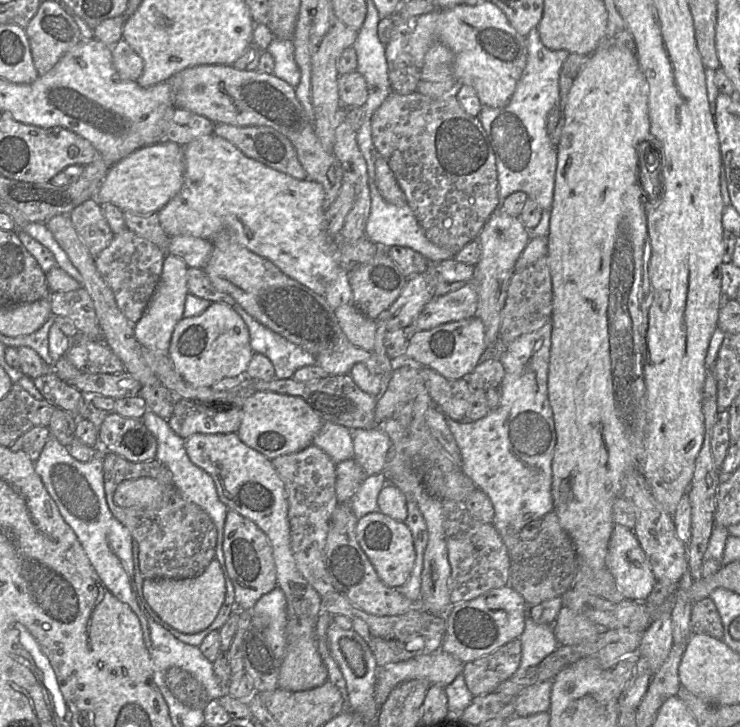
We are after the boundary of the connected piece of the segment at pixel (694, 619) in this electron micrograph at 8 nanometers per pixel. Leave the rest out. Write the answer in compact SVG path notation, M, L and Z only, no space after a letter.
M709 597L693 604L690 626L692 634L706 634L718 640L723 639L721 617L713 600Z

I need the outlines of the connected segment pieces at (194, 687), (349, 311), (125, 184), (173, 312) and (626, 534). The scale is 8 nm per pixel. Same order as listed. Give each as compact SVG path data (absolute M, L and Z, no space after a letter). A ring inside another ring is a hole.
M180 667L169 668L165 673L165 682L173 696L191 709L203 711L210 701L203 685Z
M352 303L335 309L337 321L349 341L356 347L373 352L377 321L365 316Z
M163 140L144 146L109 168L95 198L122 211L152 214L161 210L181 189L184 181L184 152L180 145Z
M166 254L157 287L142 315L134 324L134 336L145 348L168 354L172 333L176 324L183 318L187 286L188 266L177 256Z
M615 524L608 543L605 566L626 599L644 602L648 598L656 579L631 529Z

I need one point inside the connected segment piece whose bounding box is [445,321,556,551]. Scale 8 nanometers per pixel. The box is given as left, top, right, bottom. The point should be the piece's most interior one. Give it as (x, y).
(508, 454)

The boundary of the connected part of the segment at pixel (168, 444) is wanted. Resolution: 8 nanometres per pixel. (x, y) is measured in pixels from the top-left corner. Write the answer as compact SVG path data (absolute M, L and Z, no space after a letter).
M147 410L144 413L142 420L146 428L153 434L153 436L157 440L157 452L156 452L155 459L157 459L158 461L160 461L161 463L163 463L169 468L169 470L173 475L173 484L176 487L179 494L186 501L196 504L201 509L203 509L210 516L210 518L212 519L217 529L218 535L217 535L215 558L219 561L223 571L225 586L226 586L226 594L225 594L224 602L216 618L208 628L195 634L181 633L165 622L165 627L167 628L167 631L175 635L177 639L179 638L180 640L184 642L189 642L189 643L202 642L203 639L206 637L207 633L213 630L214 628L218 627L224 617L226 622L230 614L235 609L234 587L229 577L229 574L227 572L224 553L223 553L224 526L225 526L227 511L229 508L219 499L216 486L211 475L209 475L206 471L204 471L203 469L195 465L190 460L185 448L185 439L181 438L171 429L171 427L168 424L168 421L159 417L151 410Z

